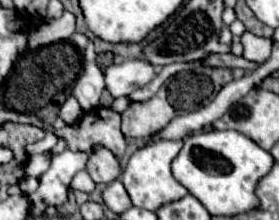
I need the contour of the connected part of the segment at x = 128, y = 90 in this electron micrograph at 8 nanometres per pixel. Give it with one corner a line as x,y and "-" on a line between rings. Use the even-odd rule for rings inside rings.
126,60
124,64
108,66
104,74
106,90
114,98
120,98
132,94
132,88
146,86
156,76
156,68
144,60

